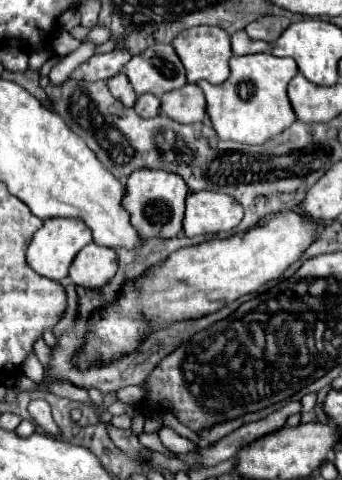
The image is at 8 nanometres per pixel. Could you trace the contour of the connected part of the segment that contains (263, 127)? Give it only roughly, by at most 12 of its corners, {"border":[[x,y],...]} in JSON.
{"border":[[232,57],[198,83],[220,139],[262,145],[296,121],[292,57]]}

